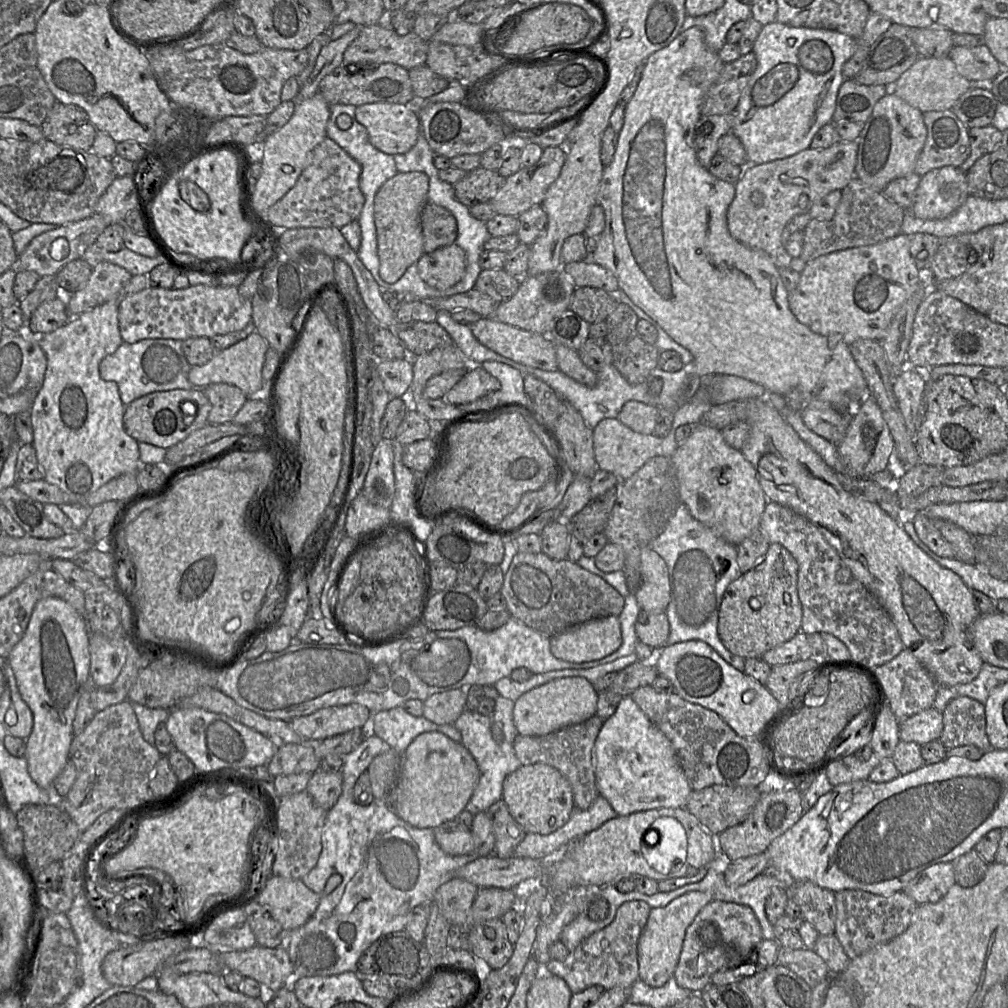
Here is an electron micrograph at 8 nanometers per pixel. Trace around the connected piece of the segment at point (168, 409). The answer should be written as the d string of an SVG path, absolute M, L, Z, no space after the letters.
M202 389L155 391L135 399L124 408L123 428L137 442L164 449L185 439L208 423L211 403Z

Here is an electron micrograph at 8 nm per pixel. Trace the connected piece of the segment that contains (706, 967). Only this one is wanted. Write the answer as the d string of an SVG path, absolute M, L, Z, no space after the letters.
M713 900L699 911L687 927L673 977L680 987L699 993L711 983L715 972L744 963L762 939L760 924L750 907Z

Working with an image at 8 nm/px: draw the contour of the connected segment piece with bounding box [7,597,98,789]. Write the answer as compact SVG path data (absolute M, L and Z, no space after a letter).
M47 597L39 600L32 612L30 621L28 623L26 632L22 639L15 645L7 657L8 662L10 663L15 679L16 684L21 695L22 700L28 705L33 714L33 728L29 737L26 739L26 754L25 758L28 762L28 771L33 779L33 781L44 789L51 789L52 784L56 777L61 773L61 771L66 766L69 761L69 750L74 738L73 733L73 720L75 718L76 709L81 694L85 690L93 690L93 688L98 688L98 686L93 686L90 681L90 651L89 651L89 631L88 625L85 618L79 614L69 603L60 599L58 597Z

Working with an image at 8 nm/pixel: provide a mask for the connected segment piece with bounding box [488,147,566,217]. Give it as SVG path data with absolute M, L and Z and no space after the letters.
M560 147L543 149L541 158L532 166L520 168L515 174L507 177L501 189L488 202L496 214L518 217L535 205L541 205L545 194L560 175L566 161L566 153Z

